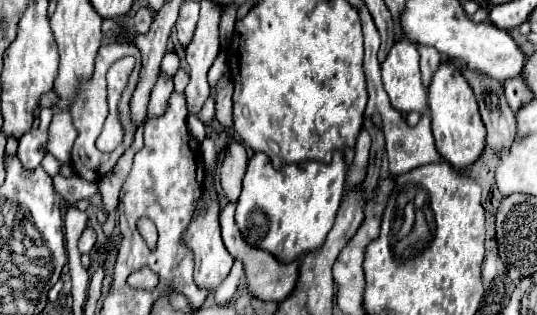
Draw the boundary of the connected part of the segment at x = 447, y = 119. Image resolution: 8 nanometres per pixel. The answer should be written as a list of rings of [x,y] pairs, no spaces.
[[[442,63],[434,73],[430,91],[428,91],[428,107],[432,111],[432,133],[436,139],[436,149],[444,161],[448,161],[454,169],[462,171],[476,163],[486,145],[486,127],[478,113],[478,103],[474,93],[464,79],[462,73],[456,71],[454,65]]]

